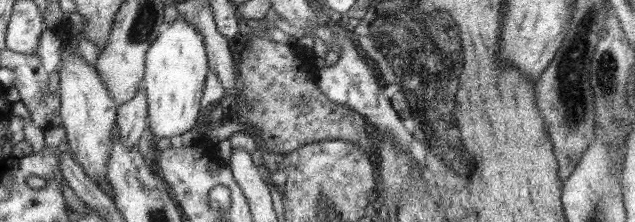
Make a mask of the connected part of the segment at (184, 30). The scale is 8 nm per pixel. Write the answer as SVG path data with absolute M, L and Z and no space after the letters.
M180 16L149 47L145 57L145 75L142 87L147 97L149 130L157 138L173 138L189 132L199 118L199 102L203 96L205 76L210 70L204 36Z

